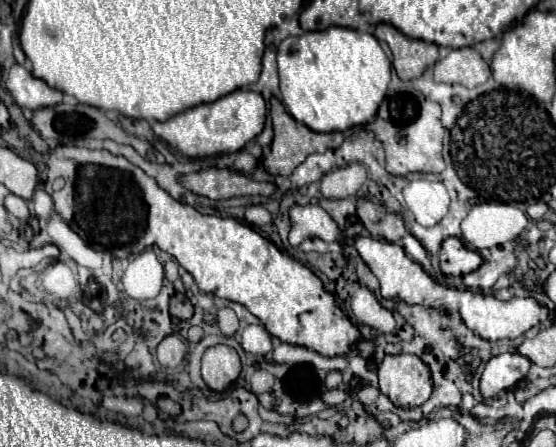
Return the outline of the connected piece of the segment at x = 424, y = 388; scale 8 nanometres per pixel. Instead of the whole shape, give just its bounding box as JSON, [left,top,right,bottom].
[368,355,433,407]

